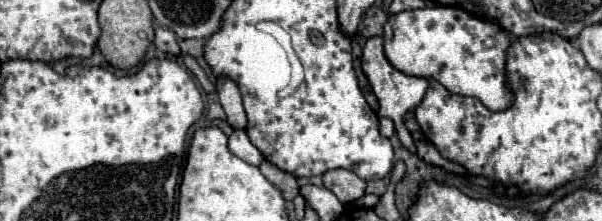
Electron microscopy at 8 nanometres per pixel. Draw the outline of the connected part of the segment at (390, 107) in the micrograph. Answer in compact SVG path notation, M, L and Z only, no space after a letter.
M374 36L370 40L366 40L364 44L364 50L362 50L362 70L364 74L368 76L370 80L370 86L378 98L378 104L380 104L380 116L386 116L394 122L395 130L402 143L402 145L410 150L410 152L416 152L414 140L411 132L407 130L403 117L408 110L416 108L420 104L420 100L424 98L424 92L428 88L428 82L424 84L426 78L418 78L418 76L406 76L404 72L396 70L384 56L384 48L382 48L382 38L380 36Z

